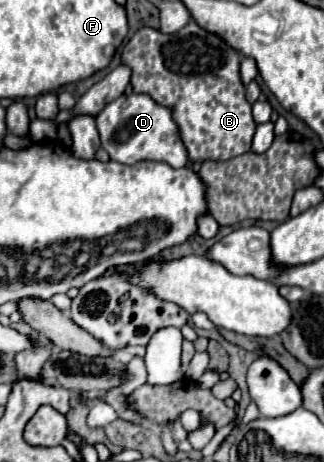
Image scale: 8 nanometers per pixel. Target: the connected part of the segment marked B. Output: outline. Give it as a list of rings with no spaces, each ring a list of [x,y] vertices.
[[[195,21],[173,35],[149,27],[139,29],[123,49],[123,63],[133,69],[133,89],[173,109],[191,161],[225,161],[251,151],[257,123],[243,95],[239,59],[241,55],[233,47],[217,35],[203,31]]]

